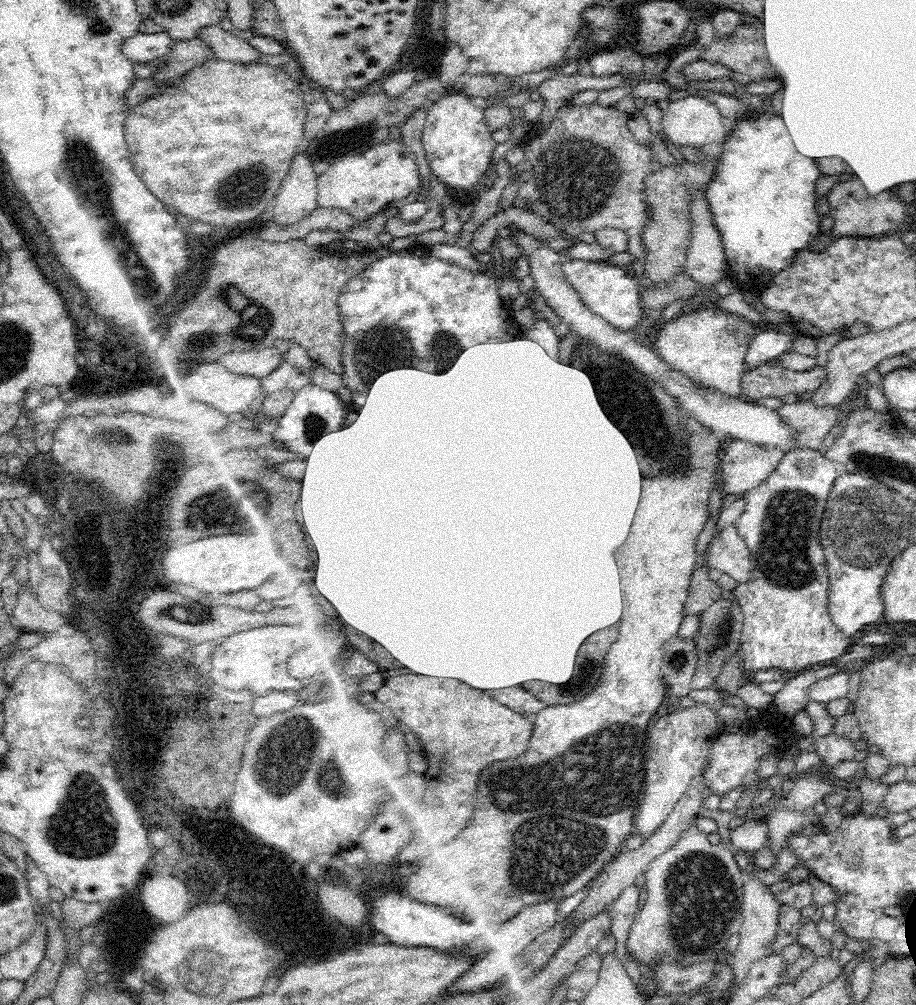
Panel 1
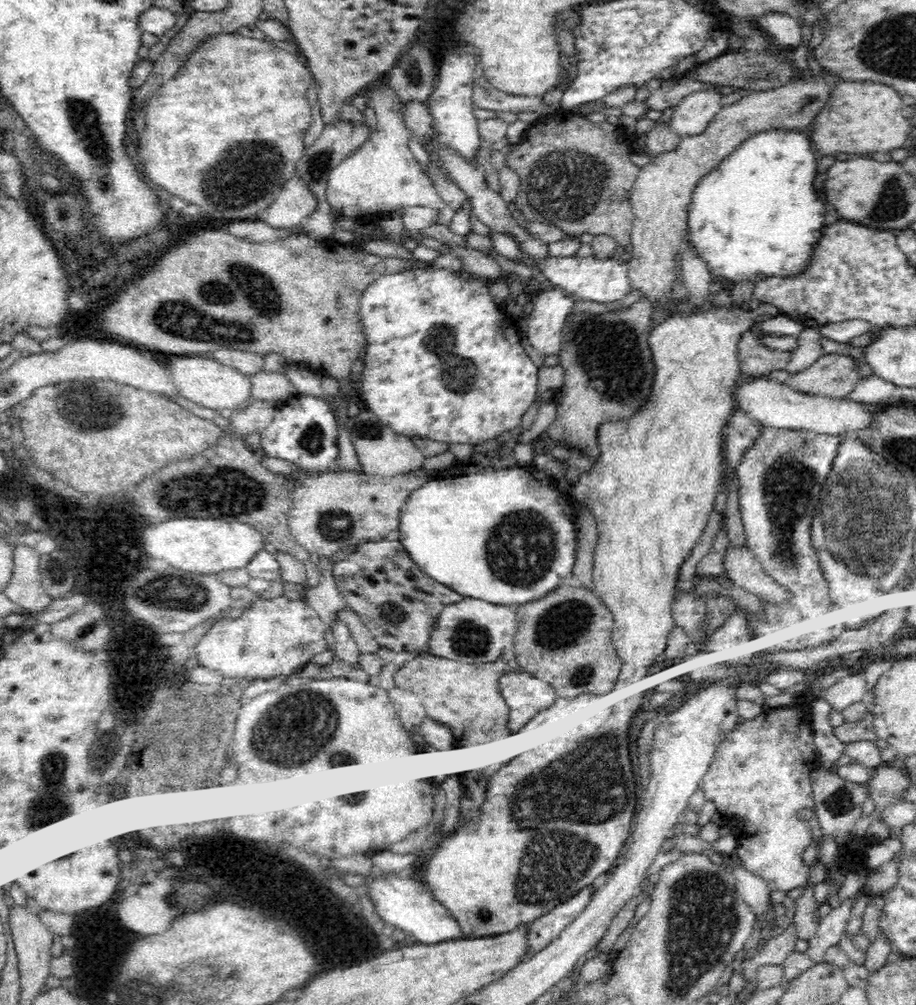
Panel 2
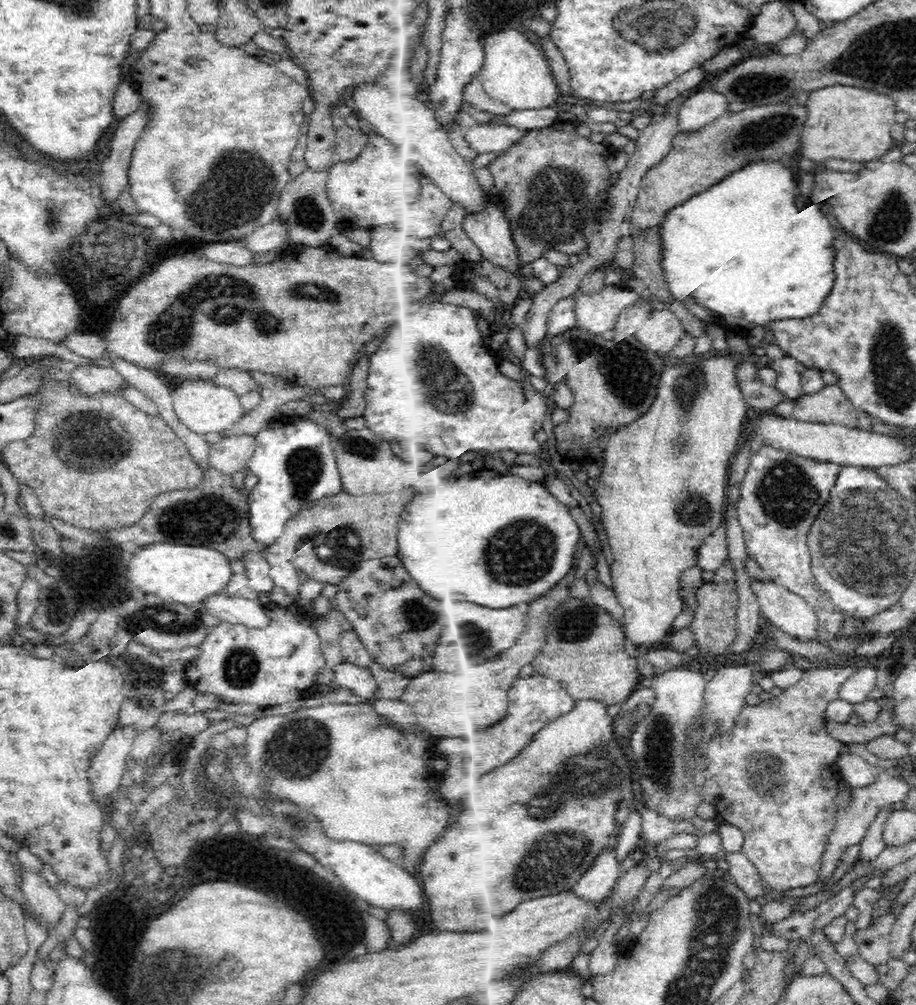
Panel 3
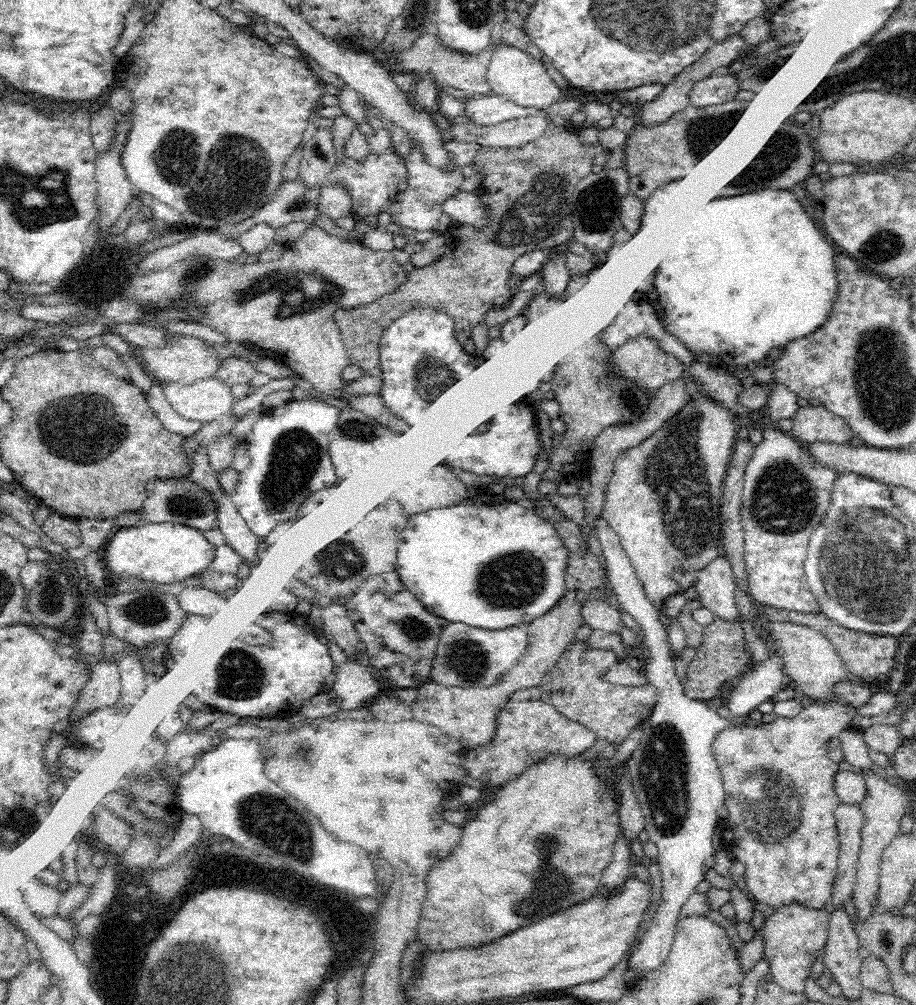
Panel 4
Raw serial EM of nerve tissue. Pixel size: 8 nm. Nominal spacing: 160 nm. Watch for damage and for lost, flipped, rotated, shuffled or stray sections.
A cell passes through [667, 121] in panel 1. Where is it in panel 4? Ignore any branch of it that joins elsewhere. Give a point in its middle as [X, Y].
[720, 87]

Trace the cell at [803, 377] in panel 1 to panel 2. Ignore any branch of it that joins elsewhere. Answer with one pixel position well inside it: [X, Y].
[758, 360]

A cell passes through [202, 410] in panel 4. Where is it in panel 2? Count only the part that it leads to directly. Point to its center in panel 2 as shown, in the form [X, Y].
[211, 385]

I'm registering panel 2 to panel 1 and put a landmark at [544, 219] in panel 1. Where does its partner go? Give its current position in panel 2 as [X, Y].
[545, 217]

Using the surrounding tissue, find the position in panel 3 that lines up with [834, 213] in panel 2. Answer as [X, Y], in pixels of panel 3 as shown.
[839, 228]

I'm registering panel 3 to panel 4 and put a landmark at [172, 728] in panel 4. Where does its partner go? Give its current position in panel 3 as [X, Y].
[171, 718]

